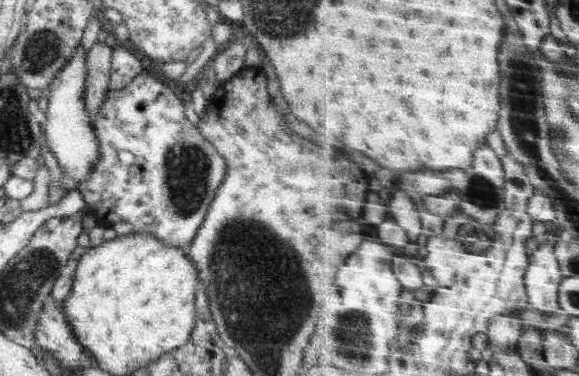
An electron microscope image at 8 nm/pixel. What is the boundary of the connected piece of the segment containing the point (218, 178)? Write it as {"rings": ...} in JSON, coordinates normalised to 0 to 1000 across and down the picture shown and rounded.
{"rings":[[[245,186],[219,229],[187,239],[159,319],[174,383],[174,420],[133,503],[157,551],[152,566],[161,569],[169,601],[192,606],[204,628],[259,617],[288,654],[323,660],[385,489],[392,439],[368,383],[323,319],[318,258],[295,223],[264,205],[263,189]]]}

